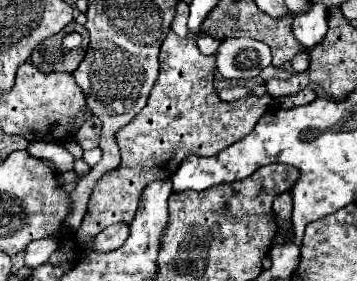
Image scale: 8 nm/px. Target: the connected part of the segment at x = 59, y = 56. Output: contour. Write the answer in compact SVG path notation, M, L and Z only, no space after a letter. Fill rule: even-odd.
M73 21L63 31L59 31L57 35L41 41L37 45L37 49L33 51L33 55L31 55L31 63L41 73L55 73L55 71L73 73L79 67L79 63L83 61L87 45L89 45L89 33L87 33L87 29L83 25L79 25L79 23ZM71 31L77 31L77 33L83 35L83 43L77 49L67 49L63 45L63 37L67 33L71 33Z

